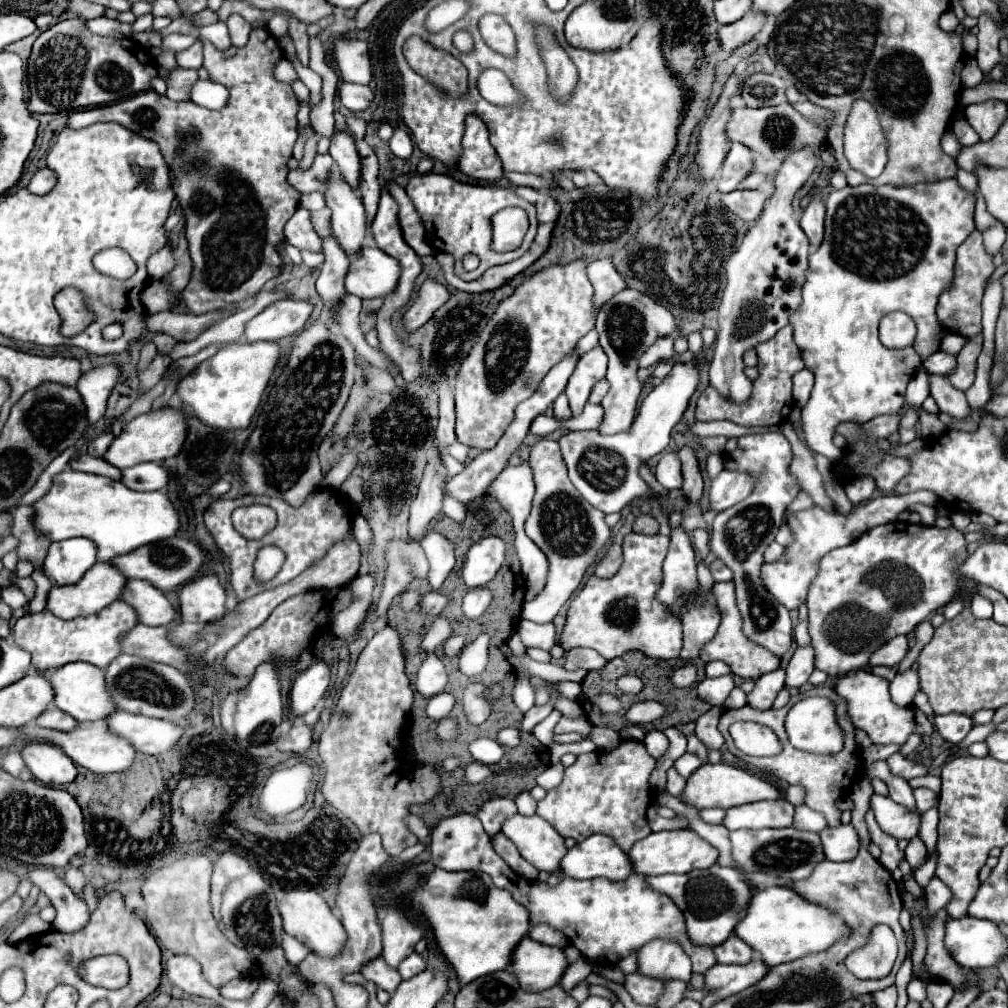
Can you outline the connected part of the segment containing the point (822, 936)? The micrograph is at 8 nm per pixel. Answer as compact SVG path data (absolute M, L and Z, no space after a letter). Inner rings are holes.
M769 886L753 894L745 916L737 922L733 932L745 944L749 944L767 966L777 966L807 956L811 952L827 950L833 942L849 934L849 928L841 922L841 918L829 914L827 908L807 902L791 888L787 890L781 886Z

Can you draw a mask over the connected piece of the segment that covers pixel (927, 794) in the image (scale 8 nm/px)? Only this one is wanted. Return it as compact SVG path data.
M915 788L913 796L915 796L919 812L925 812L935 804L935 794L931 790L927 790L927 788Z

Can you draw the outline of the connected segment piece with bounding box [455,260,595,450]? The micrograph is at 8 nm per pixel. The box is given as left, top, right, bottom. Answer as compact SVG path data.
M575 260L567 266L551 266L523 282L513 296L509 296L505 302L501 302L487 322L483 334L479 336L477 344L471 348L469 356L461 364L461 370L457 374L455 382L455 412L457 412L457 424L455 434L457 440L465 446L489 450L497 444L497 440L503 436L505 428L513 420L515 406L529 398L543 376L555 366L565 354L569 354L579 338L583 338L593 326L593 286L587 278L585 264L581 260Z

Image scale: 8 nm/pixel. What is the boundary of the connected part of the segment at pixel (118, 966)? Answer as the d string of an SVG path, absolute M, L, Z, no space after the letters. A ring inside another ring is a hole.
M97 956L79 968L81 978L85 978L93 986L103 988L121 988L129 982L129 966L121 956Z

